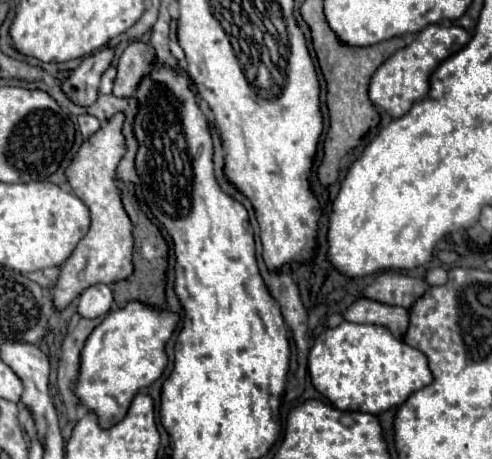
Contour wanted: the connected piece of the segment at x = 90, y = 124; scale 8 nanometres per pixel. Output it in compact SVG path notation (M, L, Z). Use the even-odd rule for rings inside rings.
M79 115L77 125L79 125L79 131L81 131L83 139L89 139L101 127L101 121L95 119L95 117L91 117L91 115Z

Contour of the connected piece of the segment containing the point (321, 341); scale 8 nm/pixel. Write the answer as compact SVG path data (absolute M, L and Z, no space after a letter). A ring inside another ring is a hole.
M343 321L339 327L325 329L315 339L309 351L309 375L311 375L313 387L323 397L327 397L337 409L361 411L361 413L371 413L371 415L379 415L391 407L399 407L401 403L405 403L405 399L413 391L419 391L433 381L433 375L429 375L427 359L425 355L421 355L421 351L395 339L385 327L359 325L359 323L349 323L349 321Z

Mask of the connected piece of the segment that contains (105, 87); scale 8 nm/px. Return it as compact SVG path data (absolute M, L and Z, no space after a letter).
M109 67L109 69L103 73L103 77L101 77L101 87L99 87L99 93L111 93L111 89L113 89L113 79L115 79L115 73L117 73L117 69L115 69L115 67Z

